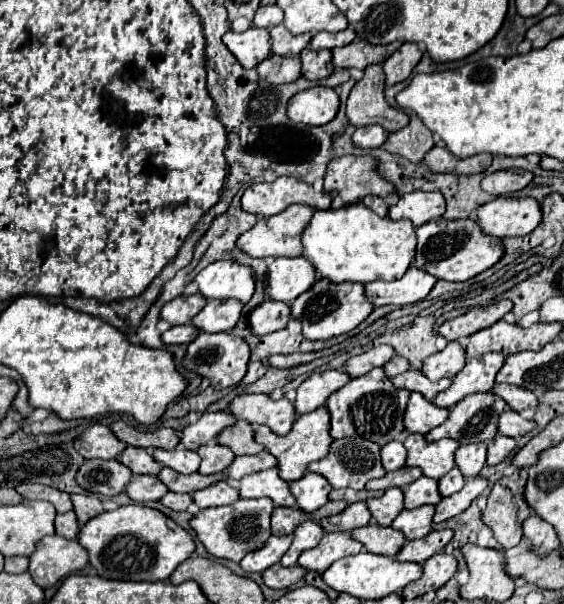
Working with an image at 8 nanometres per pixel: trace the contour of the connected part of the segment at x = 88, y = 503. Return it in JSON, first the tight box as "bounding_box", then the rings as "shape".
{"bounding_box":[72,495,104,525],"shape":[[[72,495],[72,505],[74,505],[72,511],[76,513],[76,519],[80,525],[84,525],[86,521],[90,521],[92,517],[104,511],[100,499],[96,499],[94,495]]]}

